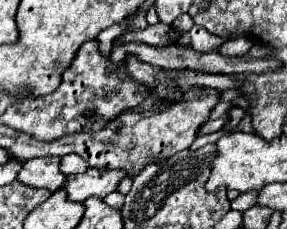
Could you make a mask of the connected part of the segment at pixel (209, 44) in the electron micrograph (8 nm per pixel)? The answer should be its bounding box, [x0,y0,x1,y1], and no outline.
[188,25,228,53]

